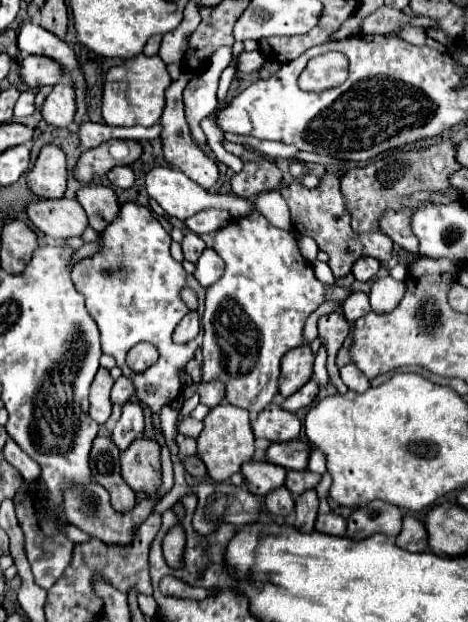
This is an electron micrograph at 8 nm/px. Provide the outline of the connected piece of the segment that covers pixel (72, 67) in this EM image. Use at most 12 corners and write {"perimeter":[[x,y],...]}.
{"perimeter":[[23,23],[23,55],[61,63],[77,93],[75,123],[87,113],[85,77],[75,51],[37,23]]}

